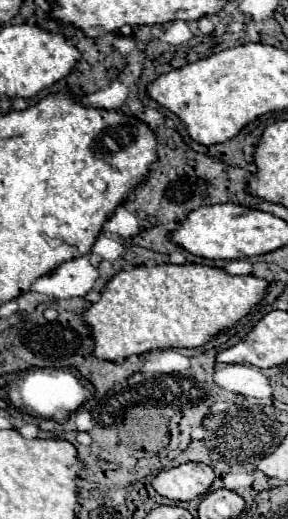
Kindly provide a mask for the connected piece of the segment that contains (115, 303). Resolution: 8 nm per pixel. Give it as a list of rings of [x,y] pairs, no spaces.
[[[153,265],[153,267],[133,267],[127,271],[119,271],[101,293],[101,299],[83,313],[83,319],[91,327],[91,335],[95,341],[95,357],[105,361],[127,359],[131,355],[141,355],[153,349],[169,349],[169,347],[199,347],[205,345],[213,335],[223,329],[233,327],[241,317],[249,313],[253,305],[257,305],[267,293],[267,281],[245,275],[235,277],[225,273],[219,267],[207,265]]]

